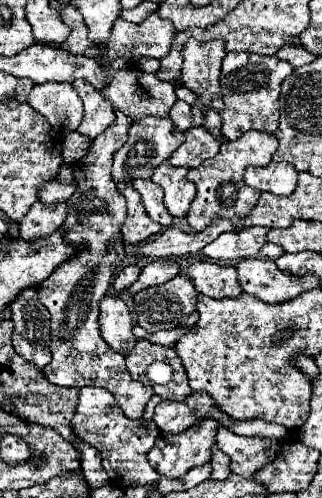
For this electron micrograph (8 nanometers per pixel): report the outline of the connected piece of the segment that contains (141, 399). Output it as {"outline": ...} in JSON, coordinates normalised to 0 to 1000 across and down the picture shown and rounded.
{"outline":[[[379,223],[354,227],[360,239],[348,255],[304,271],[273,311],[230,331],[242,392],[230,384],[230,392],[205,404],[211,436],[199,460],[211,460],[205,484],[255,496],[255,508],[217,520],[217,528],[193,528],[193,536],[180,536],[180,544],[168,544],[168,552],[155,552],[143,568],[118,572],[112,584],[130,612],[143,612],[161,633],[161,725],[155,733],[143,733],[137,757],[186,777],[248,781],[286,773],[335,781],[360,797],[373,821],[398,841],[435,841],[478,785],[466,781],[466,773],[410,761],[391,741],[385,713],[366,713],[366,705],[335,697],[304,665],[311,600],[329,592],[342,568],[354,564],[360,540],[379,540],[379,524],[391,516],[373,472],[373,456],[391,444],[391,400],[366,388],[342,343],[348,311],[391,287],[410,239]]]}

